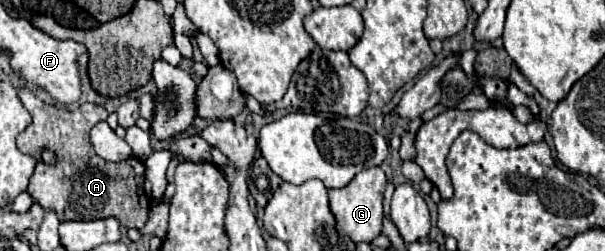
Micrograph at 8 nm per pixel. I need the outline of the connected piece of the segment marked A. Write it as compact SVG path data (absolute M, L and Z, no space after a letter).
M28 86L18 88L18 96L24 108L32 114L34 122L18 136L18 148L32 154L32 148L54 148L58 162L48 166L44 162L36 164L30 178L28 194L44 210L54 210L60 222L70 220L98 220L114 216L124 228L144 228L150 200L144 192L144 164L138 158L128 158L124 162L106 162L96 156L90 142L90 130L84 130L84 112L104 112L102 106L82 104L76 110L66 110L50 106L40 100Z

